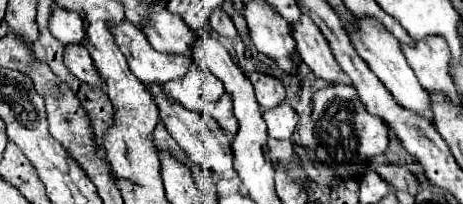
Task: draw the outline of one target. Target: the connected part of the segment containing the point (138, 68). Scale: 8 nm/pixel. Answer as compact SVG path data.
M126 19L122 23L110 23L110 31L114 31L116 45L124 53L130 71L146 87L180 79L192 65L192 59L182 59L182 55L162 55L160 51L154 51L146 35L134 27L134 23L126 23Z

